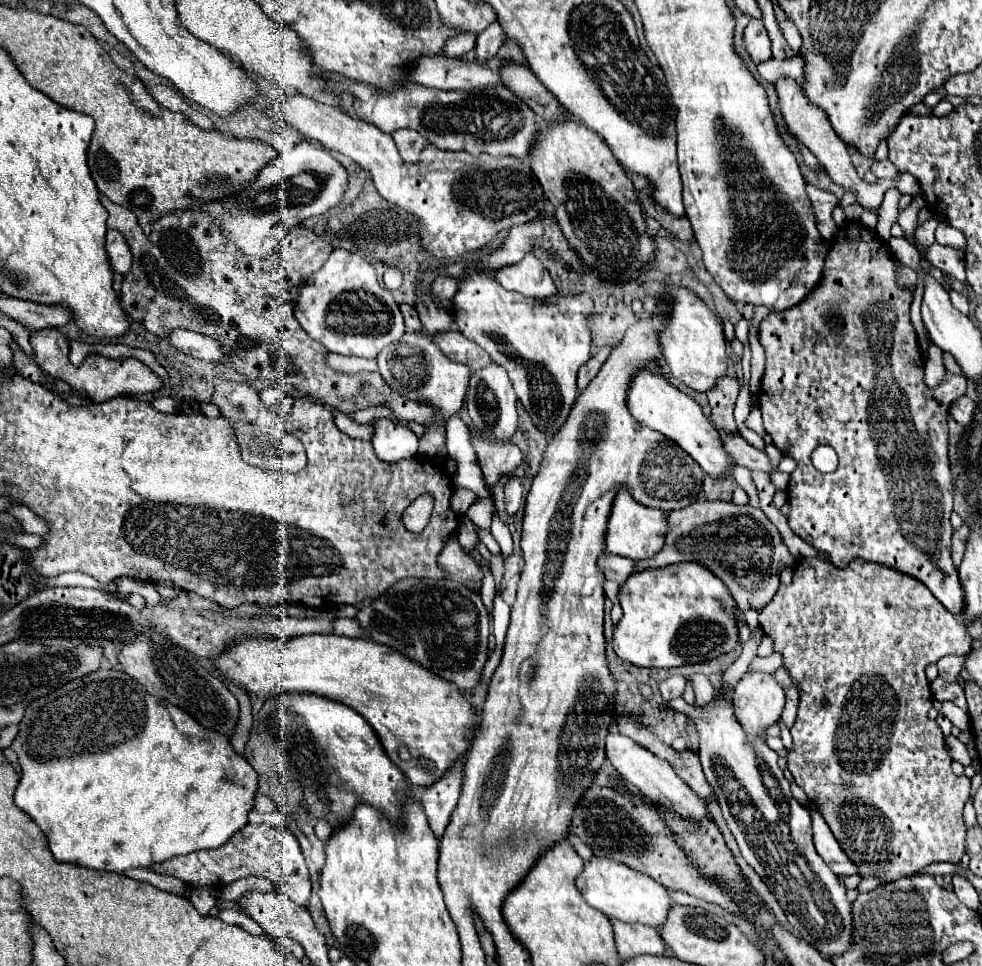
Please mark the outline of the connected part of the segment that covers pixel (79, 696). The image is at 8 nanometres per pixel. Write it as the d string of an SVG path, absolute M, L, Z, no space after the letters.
M98 669L82 679L70 681L50 693L52 697L42 697L26 707L24 719L20 721L18 735L12 743L14 753L18 755L18 763L22 769L22 779L14 795L14 803L18 809L22 809L44 833L50 853L58 863L80 863L82 867L100 869L100 871L112 871L112 873L126 873L128 869L152 869L152 865L168 861L178 855L188 855L192 851L200 849L214 849L224 845L238 829L242 829L248 819L248 811L254 807L254 795L258 789L258 775L248 765L248 761L234 753L228 739L200 727L190 715L186 715L182 709L160 703L152 695L144 691L140 683L130 679L126 673L116 669Z

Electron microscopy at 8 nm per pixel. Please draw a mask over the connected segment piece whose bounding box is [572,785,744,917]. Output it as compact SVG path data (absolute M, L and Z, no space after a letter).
M592 785L590 789L586 789L584 797L574 807L572 831L598 857L614 857L616 861L620 861L640 873L650 875L654 881L662 883L664 887L686 891L708 903L720 905L722 909L726 909L738 917L744 917L742 907L736 901L732 901L726 893L722 893L722 889L716 885L716 881L706 879L688 863L682 849L674 843L670 829L660 821L658 813L652 811L640 795L624 797L624 795L618 795L616 791L612 791L610 787Z

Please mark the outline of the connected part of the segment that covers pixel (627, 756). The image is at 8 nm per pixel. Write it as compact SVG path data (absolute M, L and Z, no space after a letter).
M616 731L608 733L606 737L606 759L614 765L614 769L622 775L622 779L634 787L636 791L640 791L644 797L650 797L652 801L658 801L660 805L666 805L670 809L674 809L676 813L680 813L686 819L702 819L702 817L710 817L708 815L708 807L704 803L702 797L698 797L672 769L672 765L668 761L658 759L654 753L650 753L646 747L638 745L636 741L632 741L630 737L624 737Z

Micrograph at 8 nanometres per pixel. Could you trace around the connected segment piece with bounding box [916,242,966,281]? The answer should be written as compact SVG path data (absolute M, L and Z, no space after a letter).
M935 242L930 245L930 247L926 247L926 249L920 249L920 247L916 247L918 251L920 251L920 255L926 259L926 261L930 261L936 269L940 269L942 273L950 273L950 275L954 275L958 281L966 281L966 273L964 273L964 253L962 251L958 251L958 249L954 249L951 246L940 245Z

